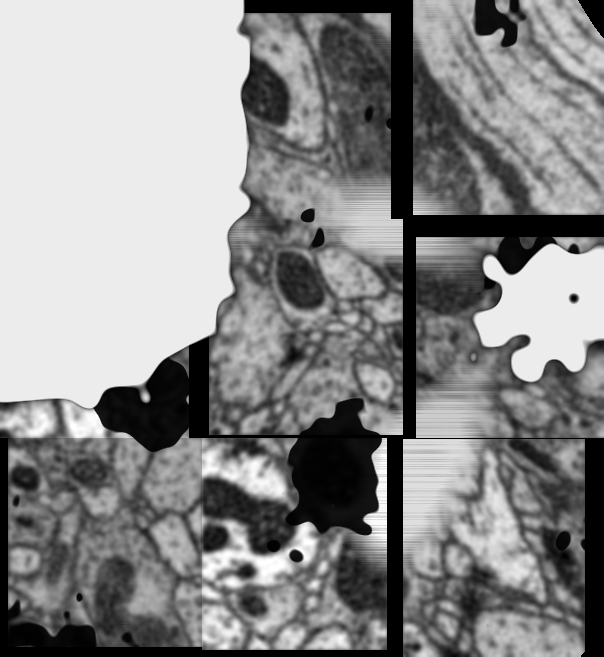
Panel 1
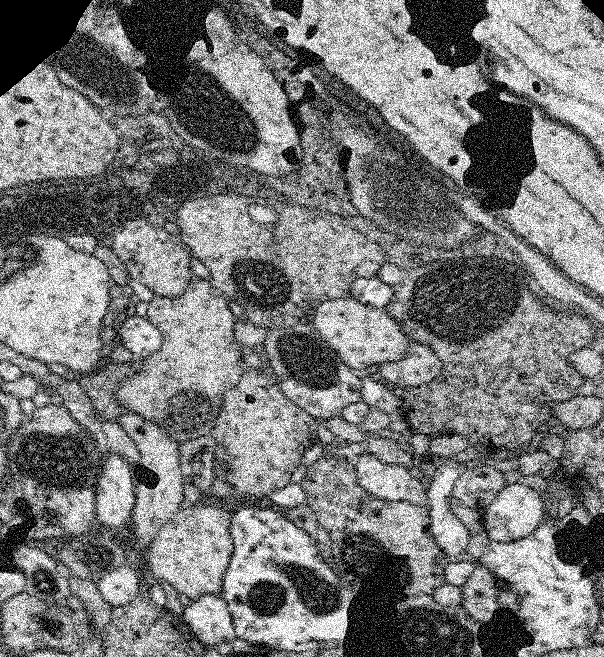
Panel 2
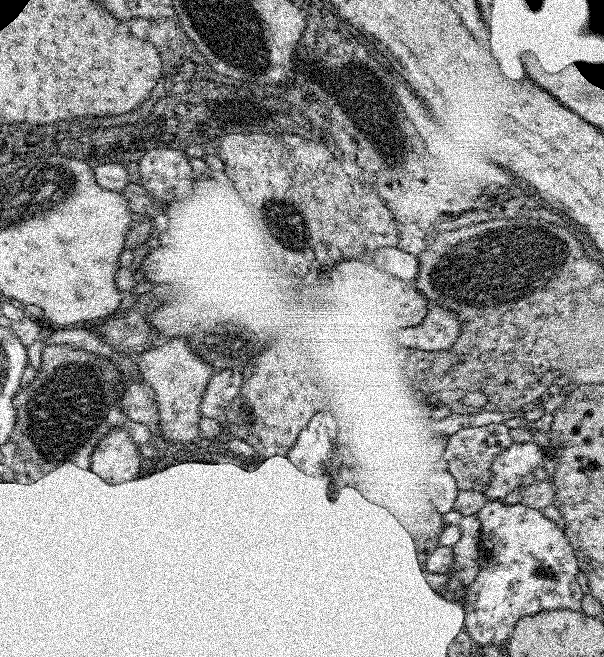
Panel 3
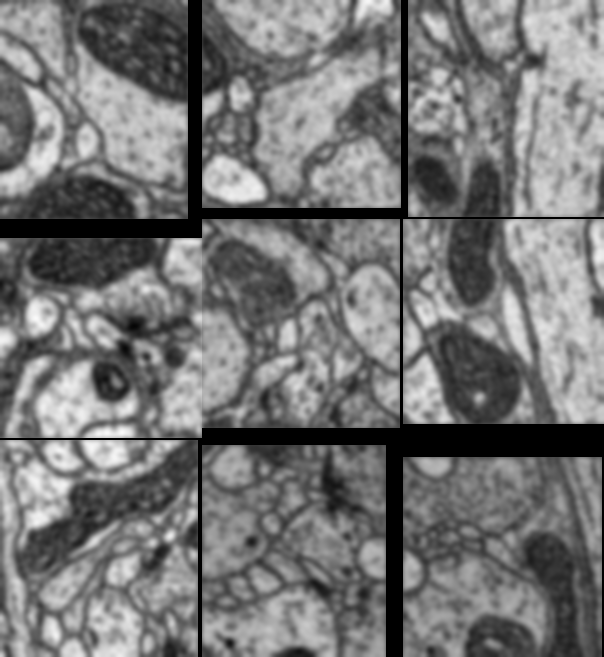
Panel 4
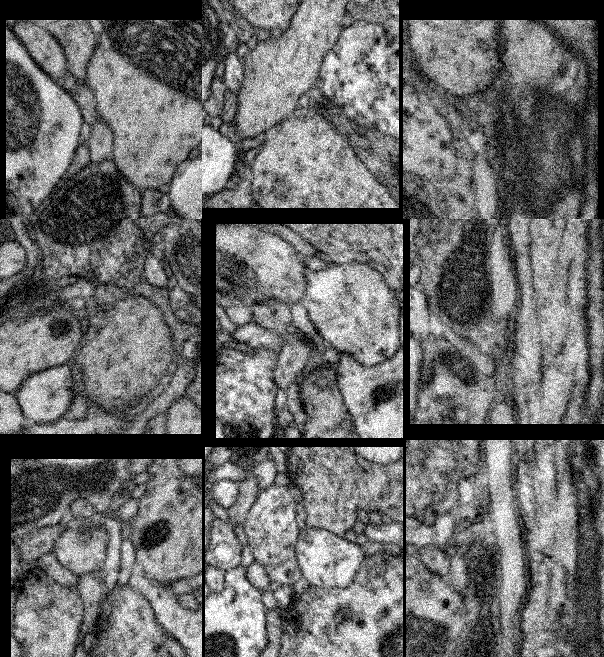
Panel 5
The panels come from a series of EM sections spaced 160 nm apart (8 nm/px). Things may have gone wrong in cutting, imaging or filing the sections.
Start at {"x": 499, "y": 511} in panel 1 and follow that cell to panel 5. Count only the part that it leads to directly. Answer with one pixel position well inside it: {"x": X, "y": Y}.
{"x": 223, "y": 635}

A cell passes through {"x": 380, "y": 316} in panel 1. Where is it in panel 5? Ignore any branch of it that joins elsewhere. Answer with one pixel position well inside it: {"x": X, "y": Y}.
{"x": 386, "y": 402}

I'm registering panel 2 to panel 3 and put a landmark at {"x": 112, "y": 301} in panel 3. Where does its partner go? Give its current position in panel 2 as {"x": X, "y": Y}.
{"x": 106, "y": 365}

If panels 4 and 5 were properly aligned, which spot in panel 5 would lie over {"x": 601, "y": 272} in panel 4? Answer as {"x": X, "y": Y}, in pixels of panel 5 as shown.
{"x": 598, "y": 297}

